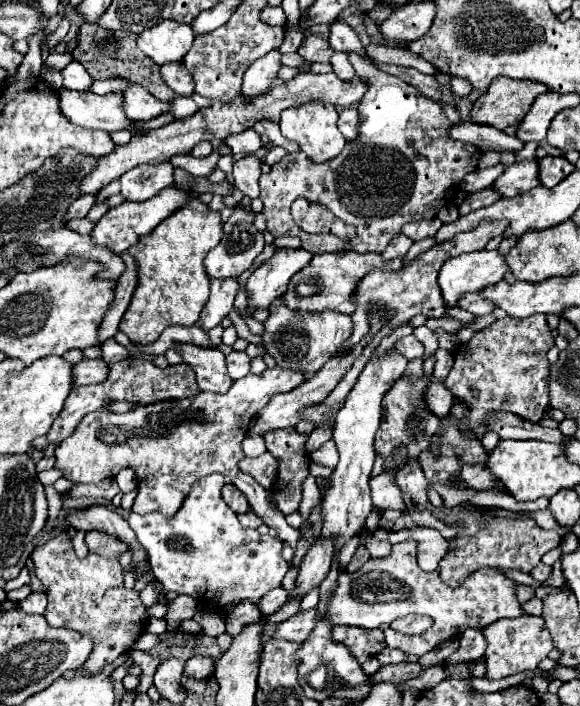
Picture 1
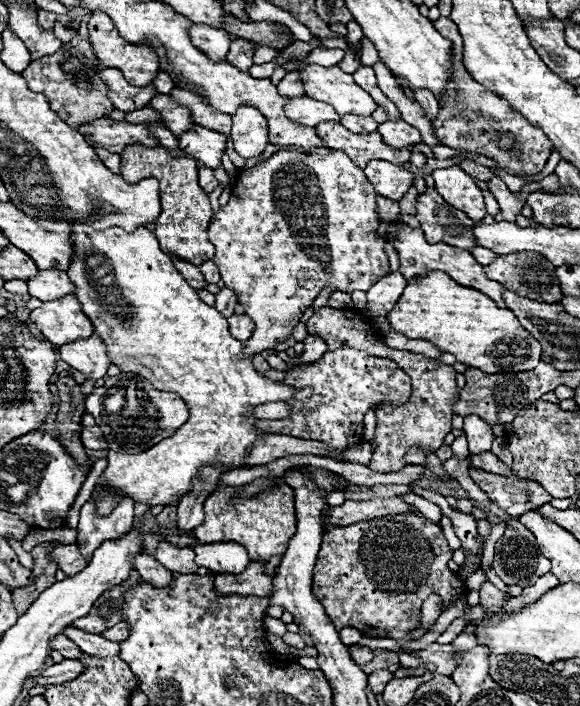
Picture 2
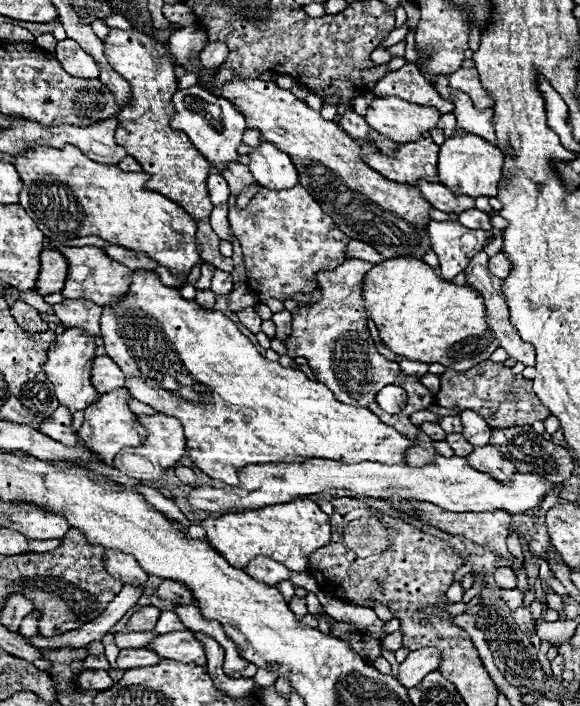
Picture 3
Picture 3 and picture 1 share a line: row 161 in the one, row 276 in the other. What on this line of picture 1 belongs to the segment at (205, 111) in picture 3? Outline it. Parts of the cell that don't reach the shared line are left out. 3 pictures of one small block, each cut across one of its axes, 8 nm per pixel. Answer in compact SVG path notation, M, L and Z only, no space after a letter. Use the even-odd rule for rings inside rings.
M234 208L234 214L224 224L224 236L220 244L212 248L204 260L210 280L238 278L262 252L264 236L252 226L252 220L254 214Z

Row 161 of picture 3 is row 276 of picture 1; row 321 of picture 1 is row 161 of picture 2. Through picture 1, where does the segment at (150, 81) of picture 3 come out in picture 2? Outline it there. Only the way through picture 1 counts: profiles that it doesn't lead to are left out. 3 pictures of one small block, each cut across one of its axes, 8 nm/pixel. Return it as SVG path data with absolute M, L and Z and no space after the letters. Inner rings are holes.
M142 144L126 146L122 152L122 176L126 182L138 182L144 176L158 178L162 214L158 218L156 236L160 248L186 262L200 266L214 256L214 246L208 240L208 222L212 218L210 202L204 190L198 186L198 162L192 156L172 156L164 146L146 148Z

